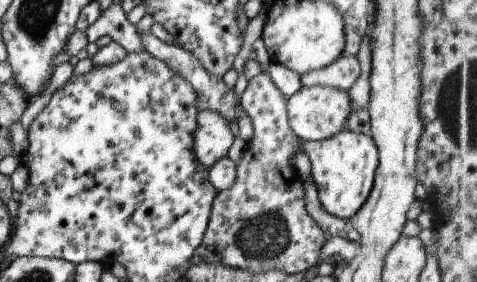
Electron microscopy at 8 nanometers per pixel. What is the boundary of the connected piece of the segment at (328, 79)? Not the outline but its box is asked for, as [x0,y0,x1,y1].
[300,54,359,92]

